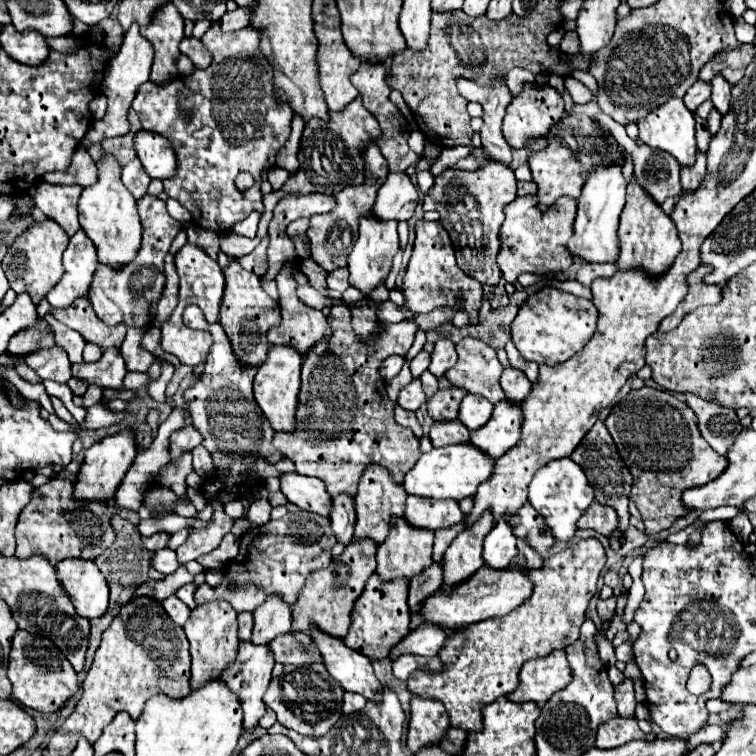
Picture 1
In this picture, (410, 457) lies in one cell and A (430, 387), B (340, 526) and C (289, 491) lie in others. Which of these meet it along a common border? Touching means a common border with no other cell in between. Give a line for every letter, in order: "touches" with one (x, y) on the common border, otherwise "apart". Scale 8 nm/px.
A: apart
B: touches (344, 492)
C: touches (324, 486)

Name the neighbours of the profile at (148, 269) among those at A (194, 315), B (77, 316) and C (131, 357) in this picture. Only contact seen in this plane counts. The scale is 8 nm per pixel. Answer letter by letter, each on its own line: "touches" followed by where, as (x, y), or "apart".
A: apart
B: touches (102, 318)
C: touches (138, 326)

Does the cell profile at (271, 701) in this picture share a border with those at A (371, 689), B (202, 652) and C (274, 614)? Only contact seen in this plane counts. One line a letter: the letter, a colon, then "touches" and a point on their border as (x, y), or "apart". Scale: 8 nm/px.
A: touches (332, 677)
B: apart
C: apart

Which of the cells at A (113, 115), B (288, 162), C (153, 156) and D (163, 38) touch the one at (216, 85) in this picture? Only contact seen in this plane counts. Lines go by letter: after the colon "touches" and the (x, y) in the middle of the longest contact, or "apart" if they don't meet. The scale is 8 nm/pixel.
A: touches (137, 90)
B: touches (286, 139)
C: touches (170, 146)
D: touches (165, 82)

